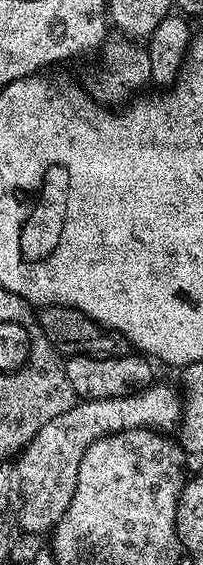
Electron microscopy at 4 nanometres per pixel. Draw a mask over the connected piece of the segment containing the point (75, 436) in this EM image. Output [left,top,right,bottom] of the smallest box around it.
[16,382,182,534]

